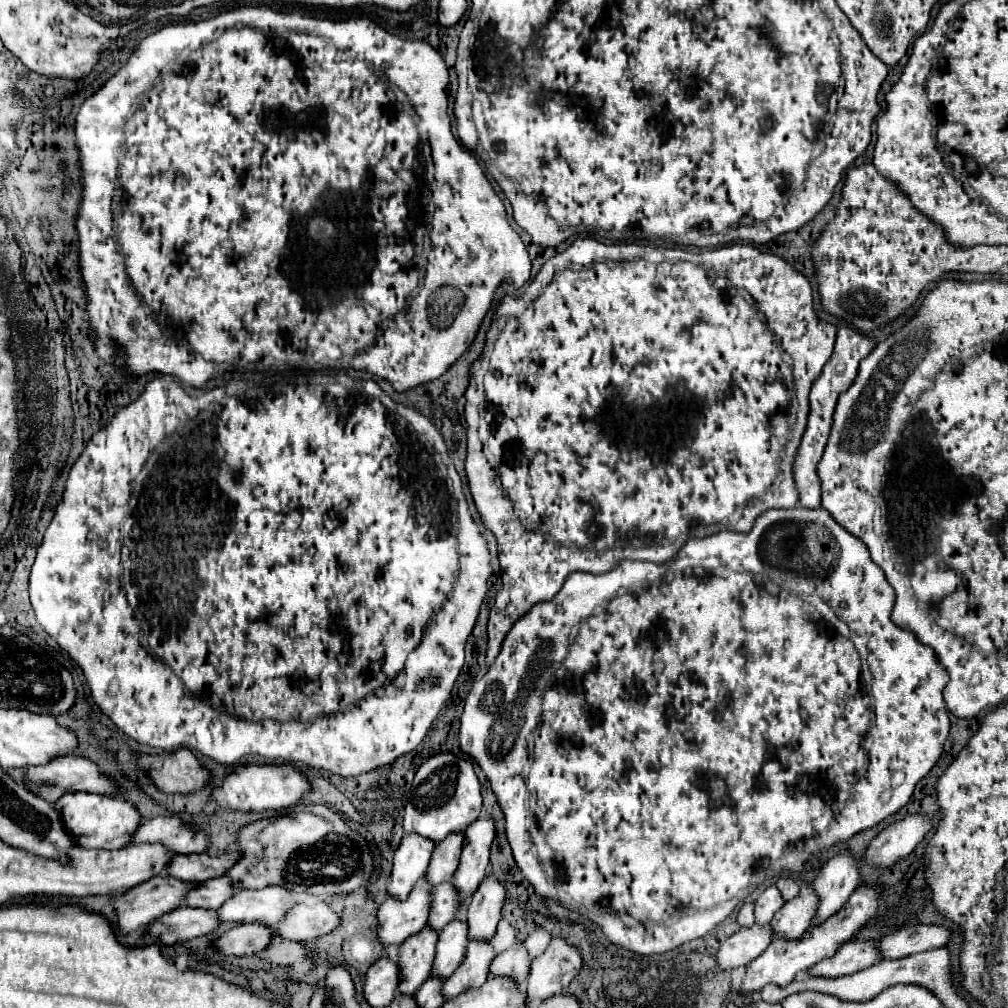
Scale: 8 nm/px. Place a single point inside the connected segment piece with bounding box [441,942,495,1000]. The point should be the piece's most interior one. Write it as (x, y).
(474, 970)

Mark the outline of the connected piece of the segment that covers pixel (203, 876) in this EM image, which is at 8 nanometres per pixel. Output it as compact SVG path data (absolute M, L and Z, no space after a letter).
M205 852L201 854L175 854L171 856L167 864L167 872L173 878L179 878L181 882L205 882L213 876L225 874L235 862L239 854L223 854L219 858L213 858Z

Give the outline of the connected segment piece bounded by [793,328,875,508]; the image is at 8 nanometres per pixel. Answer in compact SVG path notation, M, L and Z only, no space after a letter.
M839 328L833 356L825 364L821 376L811 386L807 428L803 432L803 438L801 438L801 444L799 444L799 450L795 454L795 462L793 462L793 480L795 480L795 486L799 490L799 504L805 508L819 508L821 506L821 484L817 480L815 468L817 468L817 460L821 460L825 440L829 438L829 428L833 422L833 408L837 404L839 394L853 384L853 380L857 376L859 362L873 350L873 346L875 346L875 342L869 336L863 336L861 332L857 332L853 328Z

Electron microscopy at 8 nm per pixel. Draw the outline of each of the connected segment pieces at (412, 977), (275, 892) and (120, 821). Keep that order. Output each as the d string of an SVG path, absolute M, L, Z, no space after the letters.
M423 928L417 936L411 936L409 940L405 940L405 944L401 944L399 948L399 992L413 996L417 992L417 988L429 978L429 968L433 966L433 948L437 944L437 932L433 932L431 928Z
M273 886L263 890L241 890L225 900L217 910L217 918L221 922L259 922L273 926L281 920L285 910L293 906L293 902L285 902L287 896L289 890Z
M75 792L61 796L55 804L59 806L59 812L63 812L65 828L83 848L123 848L129 844L129 836L133 836L137 824L141 822L139 812L129 802L113 796Z

